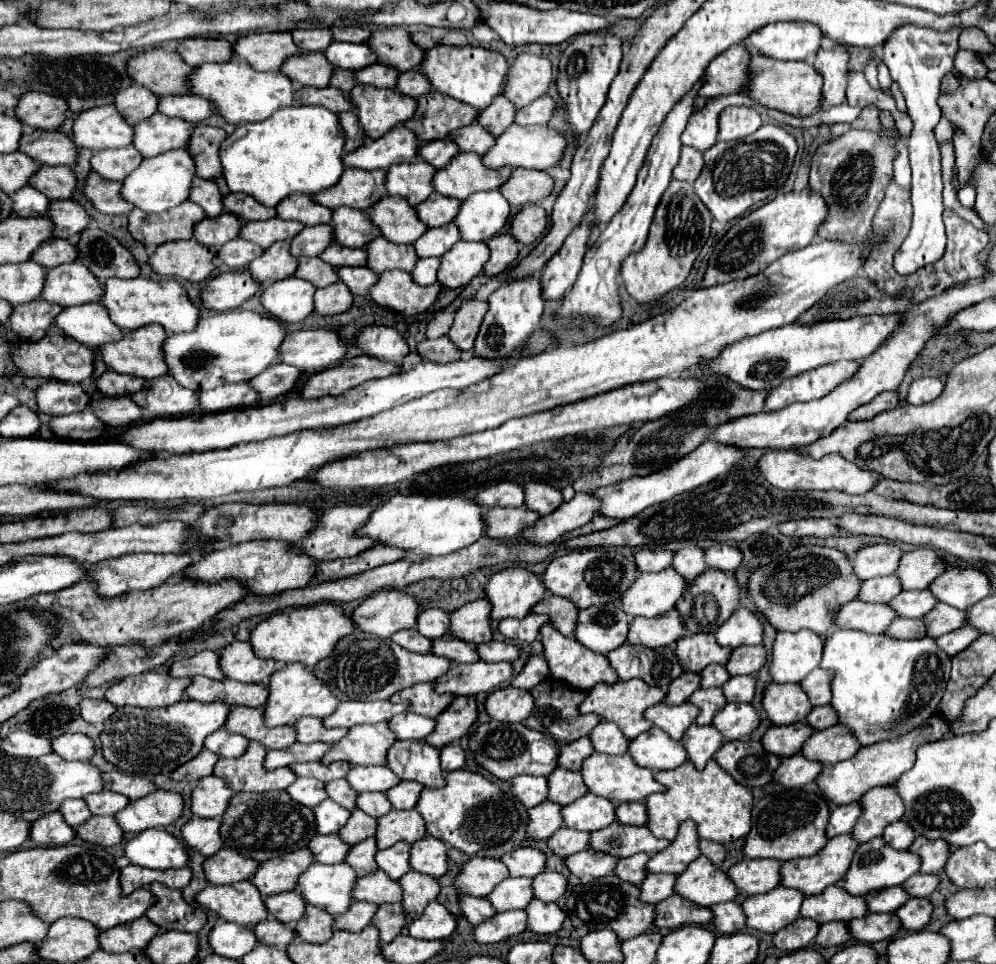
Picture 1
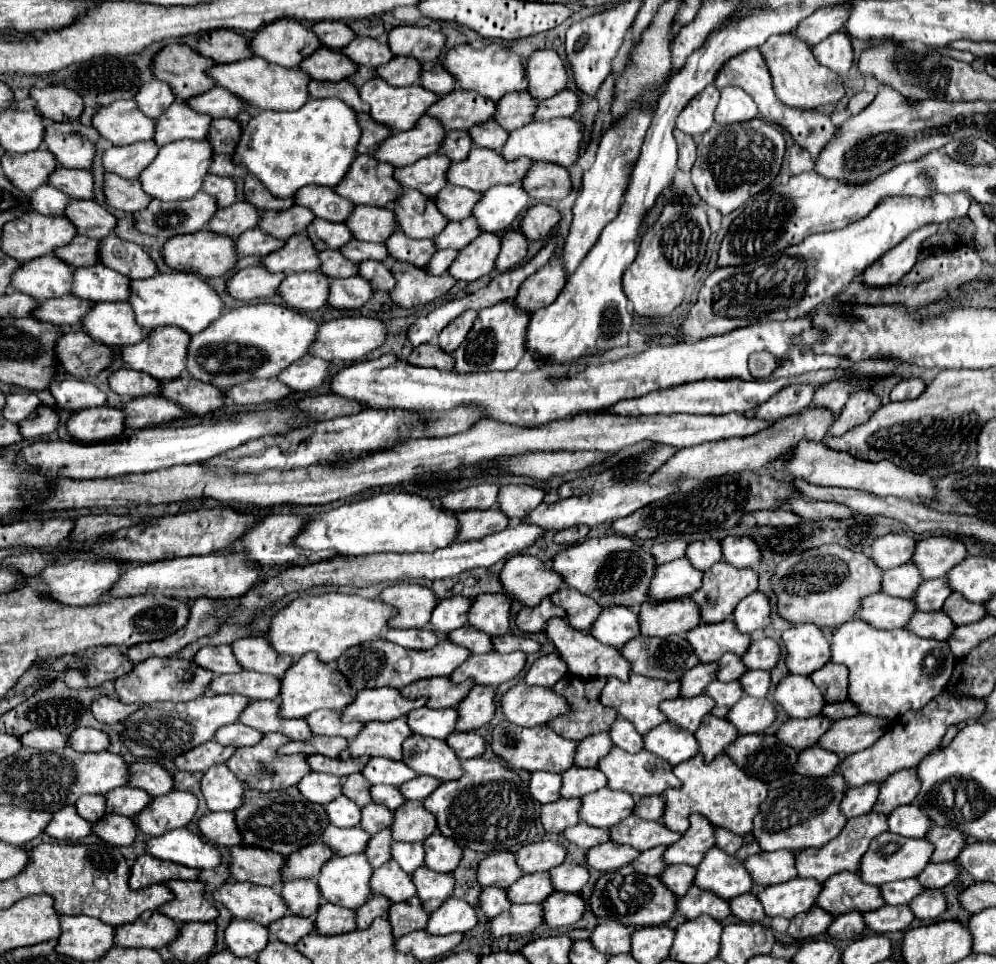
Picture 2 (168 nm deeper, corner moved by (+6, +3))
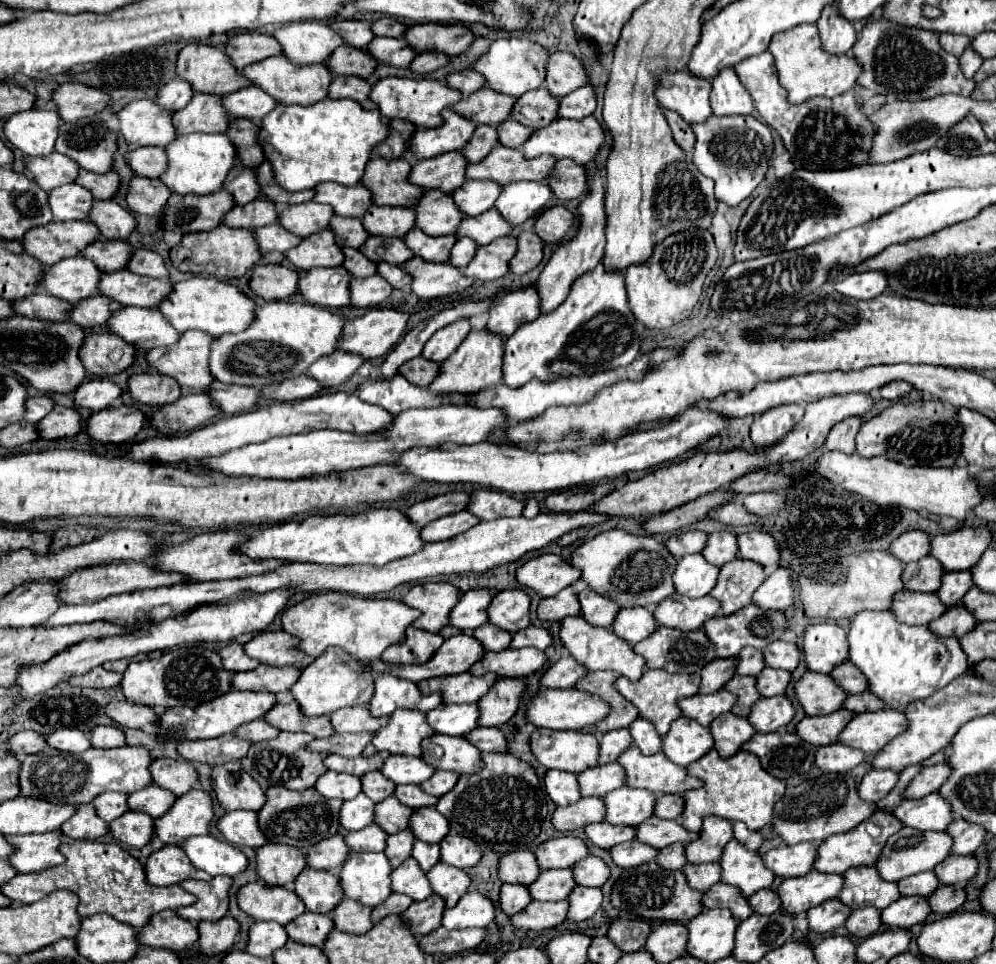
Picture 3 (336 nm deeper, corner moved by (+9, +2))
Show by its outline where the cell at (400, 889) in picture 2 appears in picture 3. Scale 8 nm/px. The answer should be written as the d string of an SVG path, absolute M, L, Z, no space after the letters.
M413 858L405 860L399 868L393 870L391 874L391 886L399 894L407 894L413 900L423 900L433 894L433 888L429 886L427 874L415 864Z

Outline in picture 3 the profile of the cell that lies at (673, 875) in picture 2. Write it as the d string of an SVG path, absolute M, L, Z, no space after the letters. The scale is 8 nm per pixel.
M711 862L711 864L687 864L683 868L683 872L685 872L687 880L689 880L689 886L697 888L701 892L711 888L711 884L721 882L721 868L719 868L717 862Z

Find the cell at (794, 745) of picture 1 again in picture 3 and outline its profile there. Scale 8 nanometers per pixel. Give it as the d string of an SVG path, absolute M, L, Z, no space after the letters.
M845 708L827 716L805 716L797 724L797 734L813 746L835 744L841 730L851 722L853 714Z

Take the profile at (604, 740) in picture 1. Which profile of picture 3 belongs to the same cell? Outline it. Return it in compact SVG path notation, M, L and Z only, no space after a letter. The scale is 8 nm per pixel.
M635 720L635 724L631 724L629 730L635 740L635 746L639 746L643 754L661 752L661 734L655 732L655 726L649 720Z

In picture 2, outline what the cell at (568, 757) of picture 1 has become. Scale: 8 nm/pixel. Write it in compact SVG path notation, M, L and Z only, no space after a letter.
M606 731L598 735L590 735L578 741L578 753L574 755L574 763L578 767L596 767L596 763L612 749L610 735Z

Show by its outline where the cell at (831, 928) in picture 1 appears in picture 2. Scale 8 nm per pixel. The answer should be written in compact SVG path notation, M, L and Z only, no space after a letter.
M852 911L846 915L834 917L830 927L826 929L826 935L830 935L832 939L838 939L838 941L846 941L846 939L850 941L850 939L856 939L858 935L862 935L862 931L864 931L862 915Z

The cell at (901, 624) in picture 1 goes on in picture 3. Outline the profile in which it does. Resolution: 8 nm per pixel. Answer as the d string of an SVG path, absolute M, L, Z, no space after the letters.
M951 606L939 620L931 622L929 628L933 632L937 632L939 636L965 636L967 632L971 632L979 622L975 620L975 616L963 608L963 606Z

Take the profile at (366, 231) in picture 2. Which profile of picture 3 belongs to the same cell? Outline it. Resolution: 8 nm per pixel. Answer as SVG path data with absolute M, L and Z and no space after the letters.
M371 206L363 218L371 236L403 238L415 226L415 210L403 206Z

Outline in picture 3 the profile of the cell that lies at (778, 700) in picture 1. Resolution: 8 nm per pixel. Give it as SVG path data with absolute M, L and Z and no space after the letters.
M807 672L795 686L801 706L805 708L807 716L817 714L831 714L843 706L843 700L849 696L831 680L829 674L821 672Z

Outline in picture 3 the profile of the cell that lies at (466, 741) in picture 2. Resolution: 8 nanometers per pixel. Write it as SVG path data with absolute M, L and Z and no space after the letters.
M475 728L471 734L467 734L471 744L475 744L481 752L505 752L507 750L507 738L499 728Z

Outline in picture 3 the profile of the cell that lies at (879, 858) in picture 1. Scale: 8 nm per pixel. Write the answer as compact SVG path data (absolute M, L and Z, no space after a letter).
M905 826L903 830L899 830L887 840L883 854L879 856L879 862L875 866L883 876L883 880L899 882L901 878L907 878L911 874L933 870L949 854L951 854L951 836L947 836L947 832L927 832L927 830L915 830Z

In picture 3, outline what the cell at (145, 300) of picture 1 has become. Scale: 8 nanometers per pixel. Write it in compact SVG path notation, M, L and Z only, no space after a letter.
M191 278L185 282L179 282L173 292L157 306L171 324L179 332L187 330L201 330L211 336L223 336L223 334L239 334L245 328L249 328L251 320L255 318L255 300L239 292L237 286L229 282L221 282L217 278Z

